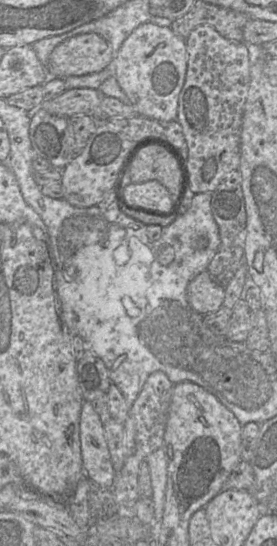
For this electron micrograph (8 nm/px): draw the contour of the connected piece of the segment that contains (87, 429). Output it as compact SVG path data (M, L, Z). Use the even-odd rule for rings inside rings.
M91 402L82 404L79 421L81 458L84 473L102 488L111 489L115 470L104 432L104 424Z

